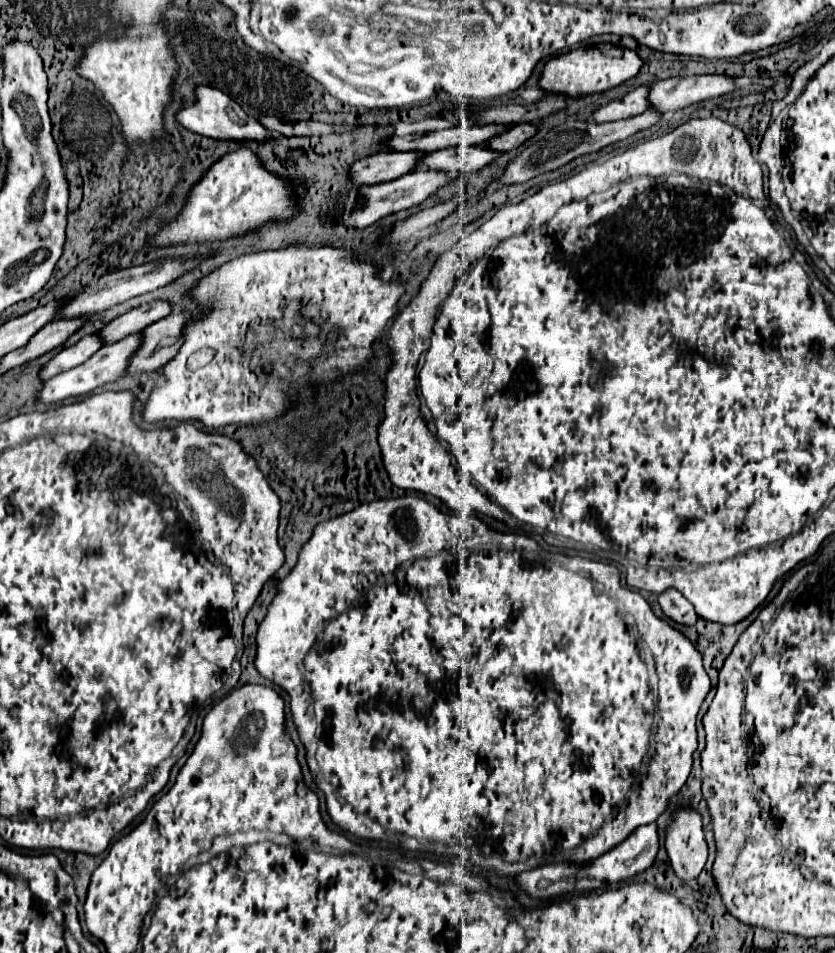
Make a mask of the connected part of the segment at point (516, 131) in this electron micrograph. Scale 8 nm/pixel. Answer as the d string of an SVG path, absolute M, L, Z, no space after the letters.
M516 124L516 126L512 126L508 132L504 132L504 134L500 134L500 136L496 136L496 138L492 138L490 142L488 142L488 146L494 150L498 150L498 152L510 152L510 150L514 150L514 148L518 148L518 146L522 146L528 138L532 138L534 134L538 132L538 126L536 124Z

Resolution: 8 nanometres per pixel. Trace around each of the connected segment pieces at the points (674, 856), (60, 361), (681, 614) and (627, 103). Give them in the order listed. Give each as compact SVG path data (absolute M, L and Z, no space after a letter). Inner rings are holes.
M680 810L666 832L666 850L676 876L682 882L694 880L708 856L702 818L694 810Z
M92 334L92 336L84 336L80 342L76 342L74 346L68 346L64 350L60 350L56 356L52 356L38 372L38 378L44 382L50 376L56 376L68 368L74 368L82 362L86 362L98 348L102 346L102 342Z
M668 588L658 596L658 602L662 606L662 612L680 624L696 624L696 610L692 608L692 604L688 600L684 600L684 596L676 590L676 588Z
M638 86L632 92L628 92L622 100L614 100L606 106L602 106L600 110L594 112L594 120L596 122L614 122L614 120L622 120L622 118L630 118L636 116L640 112L646 112L646 108L650 108L650 86Z

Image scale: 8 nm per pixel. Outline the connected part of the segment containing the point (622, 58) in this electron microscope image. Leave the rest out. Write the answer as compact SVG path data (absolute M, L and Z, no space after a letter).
M600 44L590 48L576 48L566 54L560 54L556 58L550 58L544 66L540 86L546 92L552 94L566 94L566 96L582 96L582 94L594 94L610 90L630 78L634 78L642 68L642 58L630 50L616 44Z

